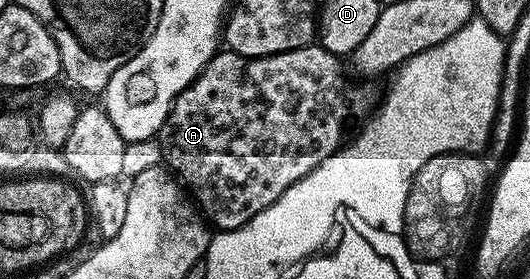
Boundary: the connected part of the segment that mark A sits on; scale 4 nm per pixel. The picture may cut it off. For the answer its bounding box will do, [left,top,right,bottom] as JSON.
[159,45,365,231]

